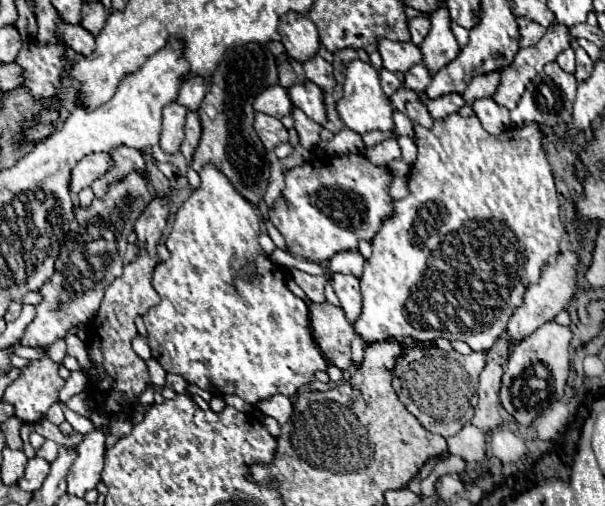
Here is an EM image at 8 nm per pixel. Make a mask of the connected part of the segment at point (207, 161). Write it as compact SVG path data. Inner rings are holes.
M249 43L245 47L237 47L225 53L221 67L217 67L217 75L213 75L211 89L203 99L203 107L197 111L203 125L203 135L193 155L191 167L197 173L203 169L203 165L217 167L231 181L231 185L243 195L243 199L247 199L251 205L259 205L263 201L269 185L269 167L271 167L267 151L253 127L255 121L253 101L261 91L277 83L279 83L277 63L265 45ZM207 105L211 105L217 113L205 113Z

